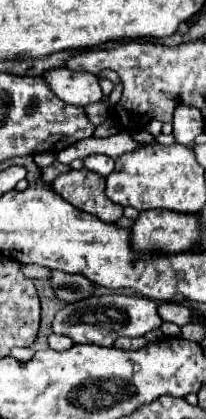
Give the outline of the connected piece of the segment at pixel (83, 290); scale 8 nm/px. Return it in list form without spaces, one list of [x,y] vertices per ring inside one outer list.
[[[52,270],[50,284],[52,284],[56,296],[66,302],[82,300],[94,292],[94,284],[88,278],[78,276],[78,274],[66,274],[60,270]]]

